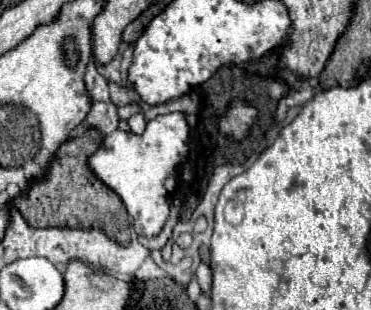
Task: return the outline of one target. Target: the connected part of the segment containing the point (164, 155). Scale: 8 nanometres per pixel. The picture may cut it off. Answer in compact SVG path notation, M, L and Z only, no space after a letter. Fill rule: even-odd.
M172 112L150 120L140 136L134 132L114 130L110 136L104 136L100 148L90 154L88 168L98 180L102 180L102 184L120 196L132 216L136 234L152 238L162 232L170 216L170 196L180 178L180 166L188 158L188 136L190 126L186 114Z

